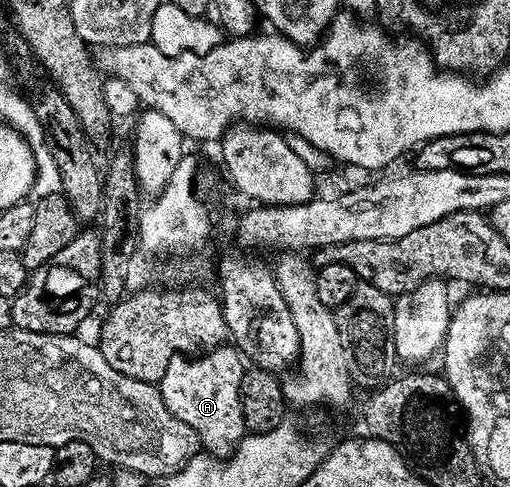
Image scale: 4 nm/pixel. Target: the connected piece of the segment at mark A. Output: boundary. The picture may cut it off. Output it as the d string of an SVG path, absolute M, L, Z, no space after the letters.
M216 355L197 357L195 361L185 361L181 366L174 364L165 370L163 378L159 380L161 396L173 416L179 417L185 424L191 425L200 437L202 448L213 453L218 459L227 459L240 446L247 433L245 410L242 407L241 383L247 367L235 359L217 358Z

